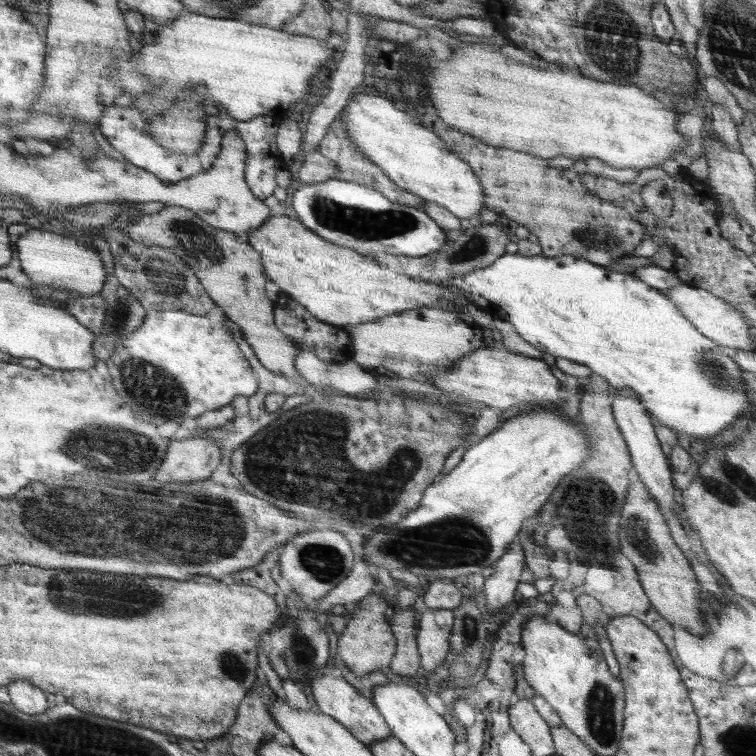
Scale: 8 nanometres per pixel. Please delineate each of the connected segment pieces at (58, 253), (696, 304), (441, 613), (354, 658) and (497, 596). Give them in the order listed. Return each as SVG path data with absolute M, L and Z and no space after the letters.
M33 228L18 240L18 248L24 270L38 284L50 284L66 290L77 290L82 297L96 295L105 286L108 278L99 252L75 238L58 235L55 232Z
M686 284L663 292L677 304L677 307L684 313L686 320L695 325L704 336L724 346L730 345L736 349L755 351L748 334L751 326L745 319L745 312L738 308L733 308L733 304L730 304L729 301L722 299L722 297L717 297L706 289Z
M421 609L419 634L415 637L421 656L421 671L432 672L446 660L453 630L453 609Z
M376 592L364 597L358 604L351 606L346 628L335 641L338 656L356 676L366 676L370 672L386 669L390 660L393 660L394 650L397 650L396 640L388 622L384 620L384 610L386 602Z
M517 541L493 564L494 573L485 578L483 589L484 609L486 608L490 614L497 614L514 600L524 564L524 550Z

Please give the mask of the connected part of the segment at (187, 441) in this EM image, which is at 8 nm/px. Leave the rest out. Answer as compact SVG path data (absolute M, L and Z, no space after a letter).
M188 436L184 440L171 441L169 451L165 457L165 463L158 468L158 476L154 476L160 482L194 482L194 480L209 479L212 472L218 468L223 460L221 445L210 438L198 438Z

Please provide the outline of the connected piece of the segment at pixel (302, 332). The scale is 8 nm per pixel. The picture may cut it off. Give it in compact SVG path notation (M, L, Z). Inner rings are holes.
M280 293L280 298L276 301L275 315L276 325L280 331L288 336L293 336L294 340L298 341L299 350L312 352L324 364L330 366L330 364L346 363L351 357L352 343L350 343L350 337L348 337L344 325L331 325L318 320L300 303L290 298L290 295Z

